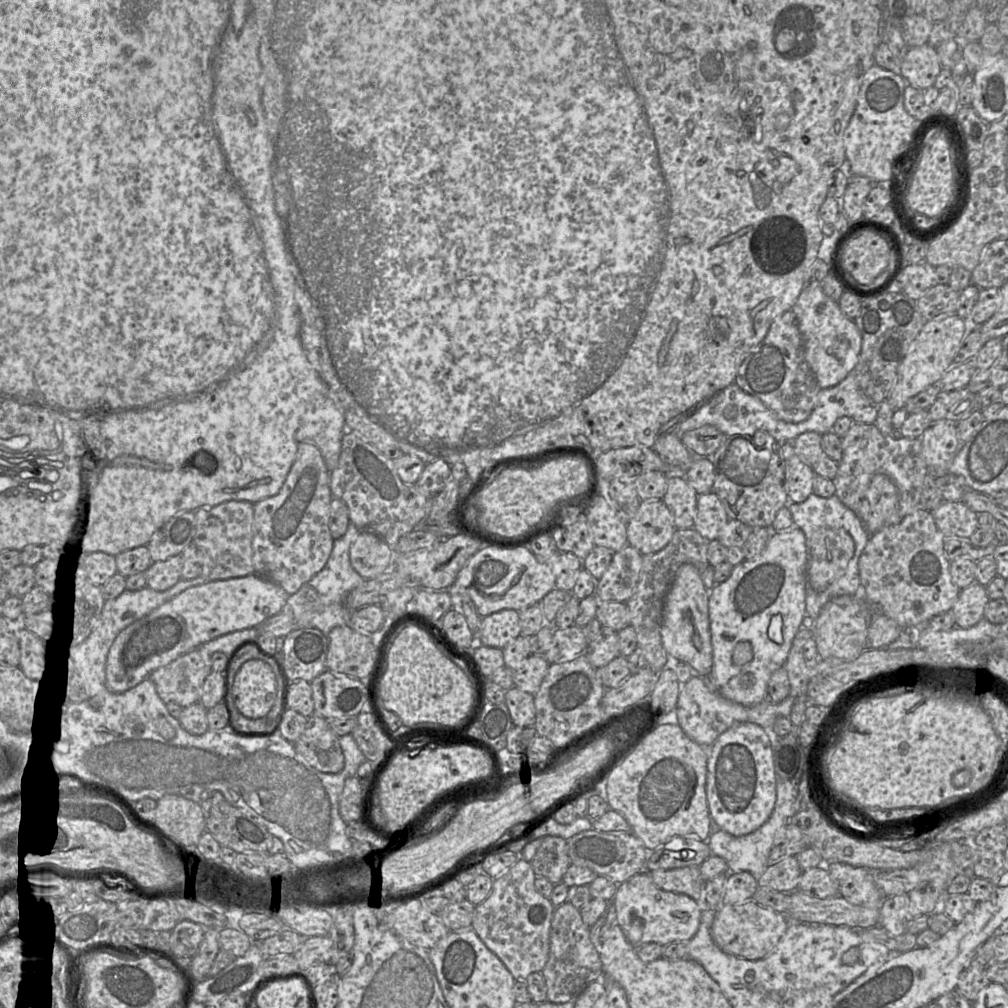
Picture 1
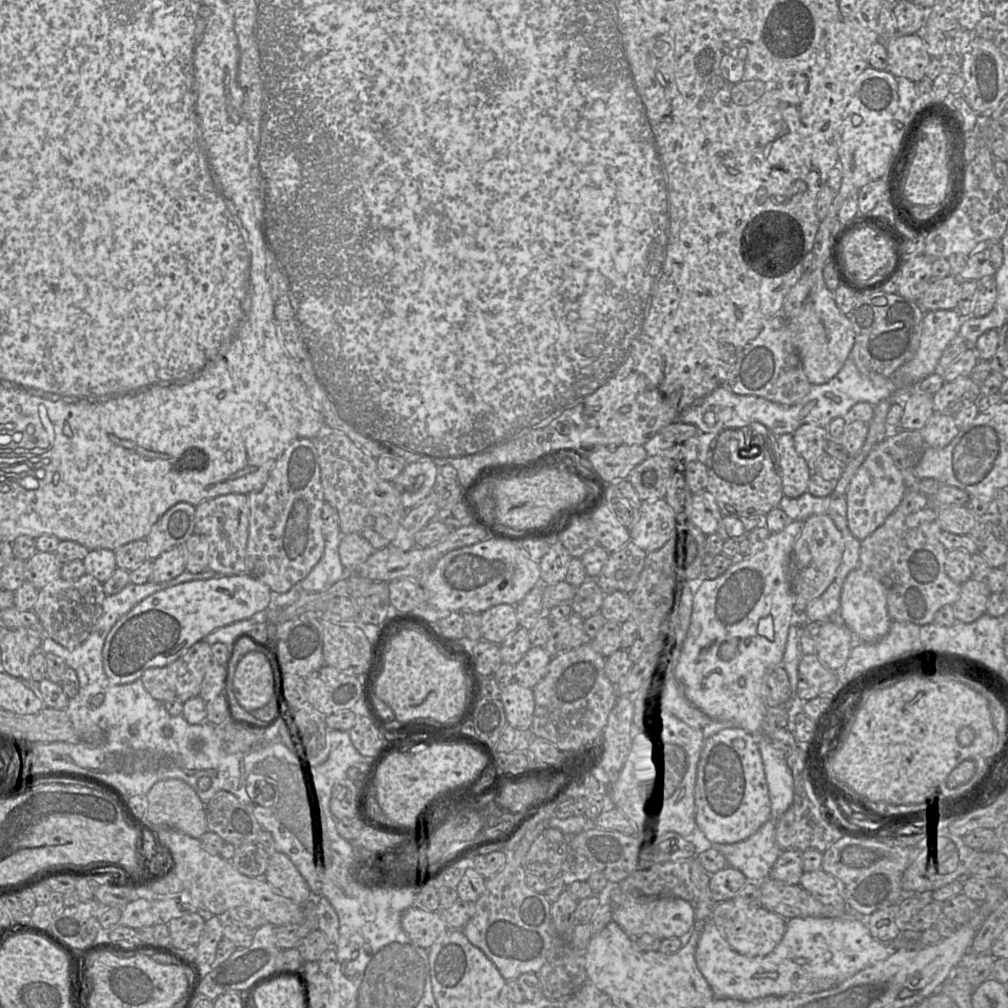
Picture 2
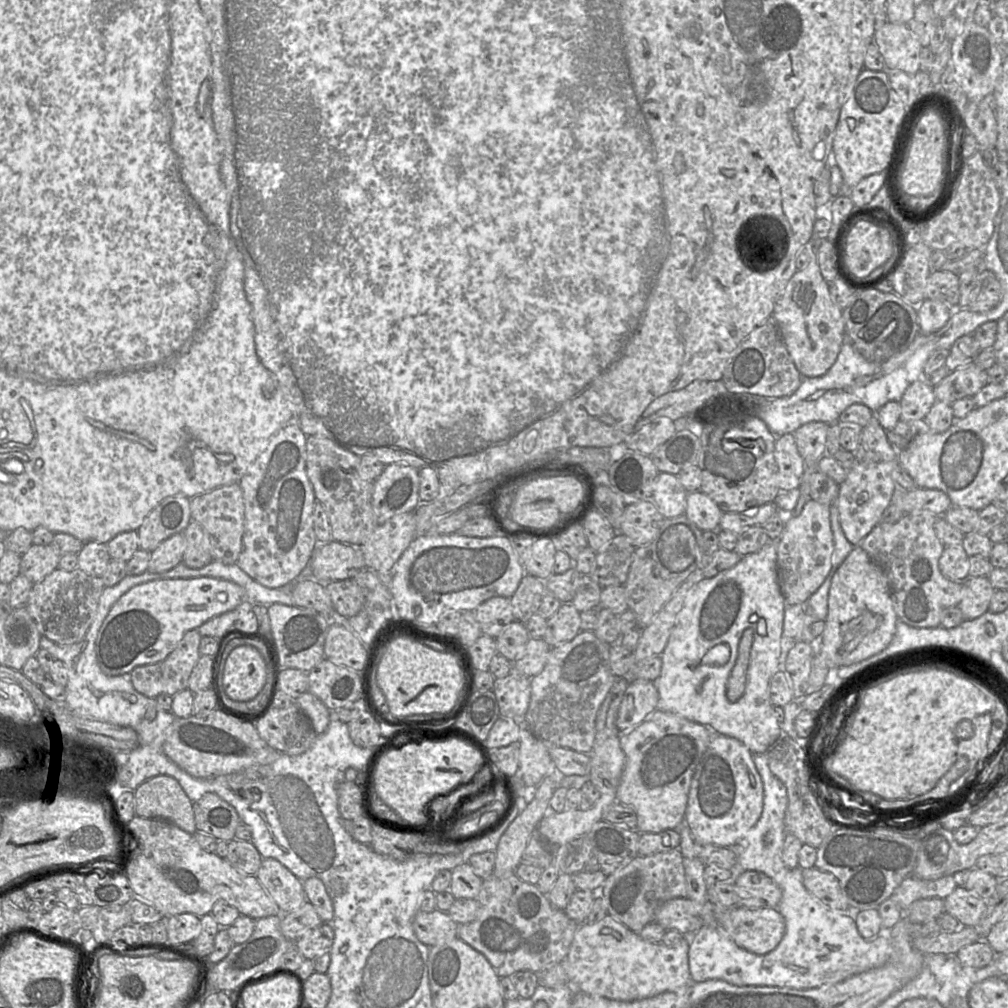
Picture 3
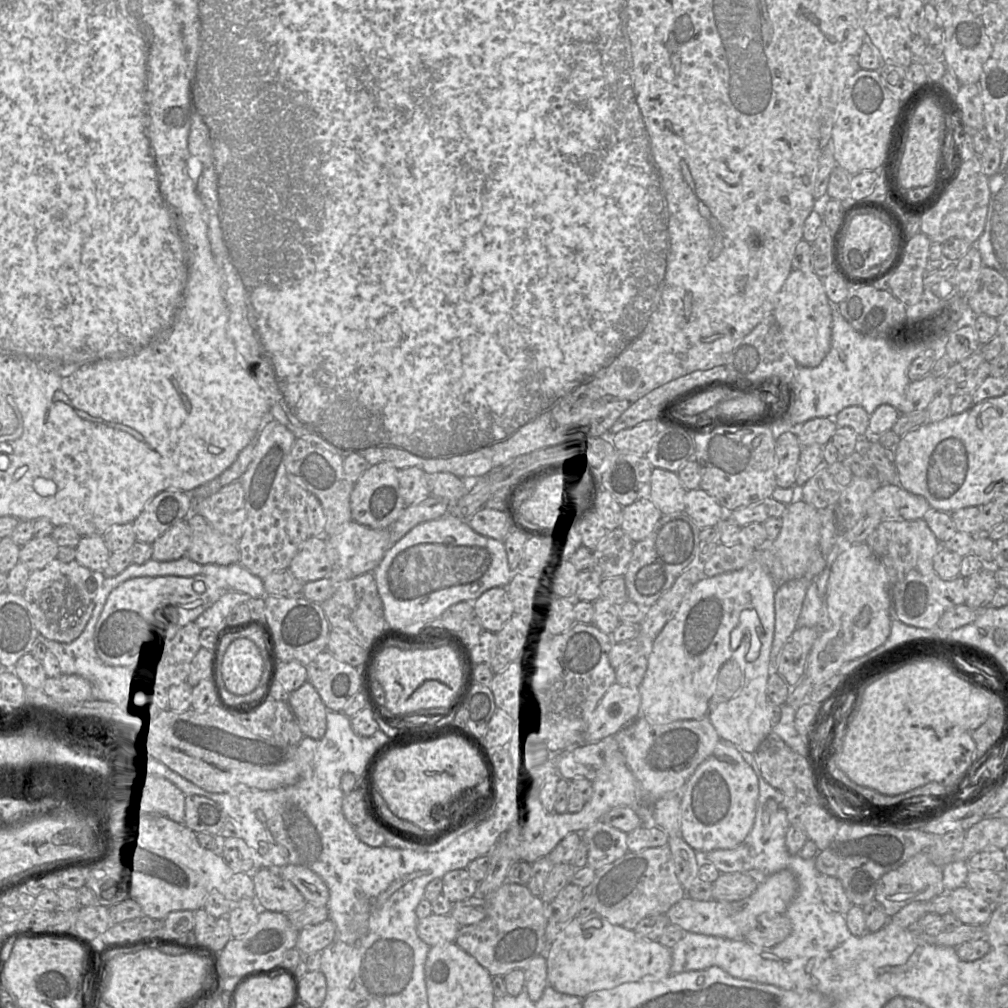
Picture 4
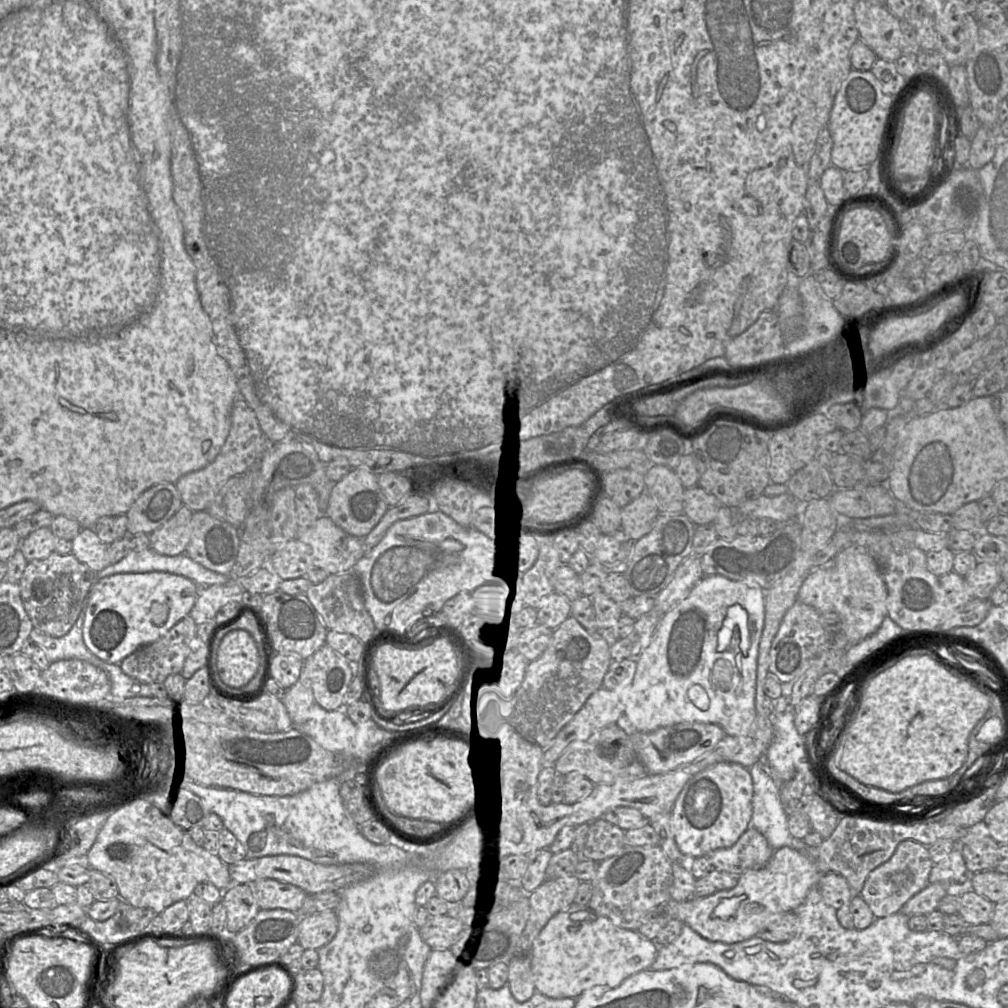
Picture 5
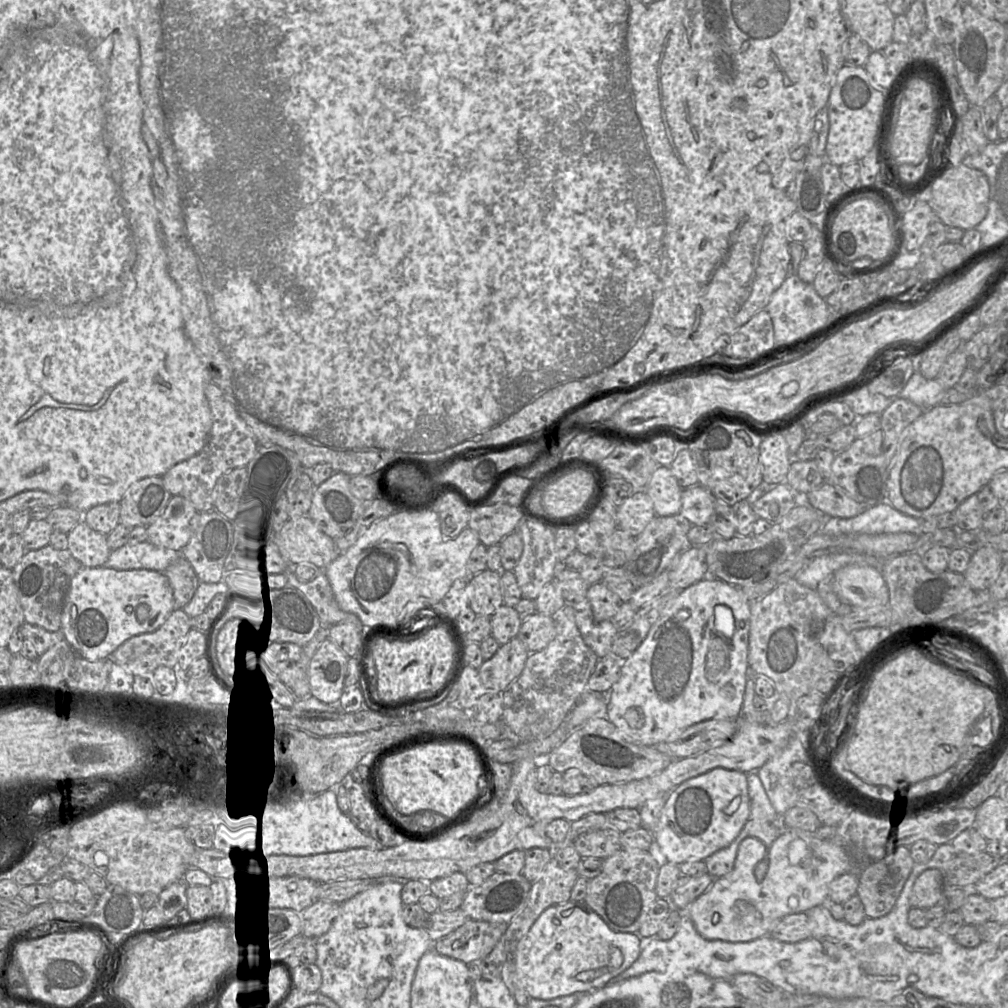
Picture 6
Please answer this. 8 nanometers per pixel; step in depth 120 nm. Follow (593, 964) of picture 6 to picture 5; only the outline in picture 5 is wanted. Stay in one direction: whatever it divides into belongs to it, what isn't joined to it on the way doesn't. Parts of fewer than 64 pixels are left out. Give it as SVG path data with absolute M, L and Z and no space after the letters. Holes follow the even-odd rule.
M574 902L555 914L534 940L530 959L536 992L551 998L578 998L596 986L616 987L629 976L649 969L658 945L636 930L618 927L589 905Z

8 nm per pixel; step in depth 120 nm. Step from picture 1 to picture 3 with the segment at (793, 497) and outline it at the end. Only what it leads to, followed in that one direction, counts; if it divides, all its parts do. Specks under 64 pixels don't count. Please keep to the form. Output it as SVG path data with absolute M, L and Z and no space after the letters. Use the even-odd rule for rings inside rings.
M794 434L777 436L775 459L778 465L780 491L798 489L805 470L805 463L796 445Z

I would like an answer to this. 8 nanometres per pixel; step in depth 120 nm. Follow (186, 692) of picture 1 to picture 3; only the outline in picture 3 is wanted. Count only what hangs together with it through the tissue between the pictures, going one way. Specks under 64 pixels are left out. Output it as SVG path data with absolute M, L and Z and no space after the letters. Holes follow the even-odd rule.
M198 629L189 630L164 660L134 668L129 675L136 691L147 697L156 698L160 694L173 696L179 691L187 689L190 674L201 656L200 641L201 635Z

